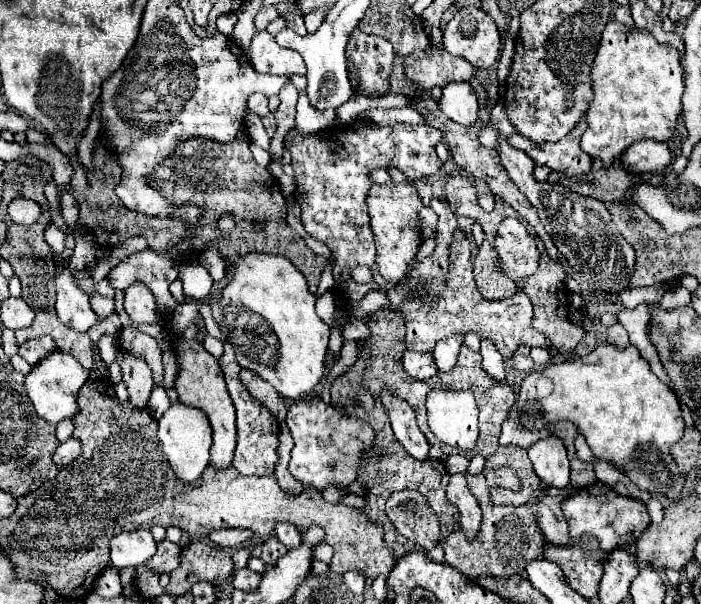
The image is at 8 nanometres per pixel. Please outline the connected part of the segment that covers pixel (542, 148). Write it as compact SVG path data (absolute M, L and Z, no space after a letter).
M582 119L562 141L546 145L534 145L526 141L526 137L516 133L508 137L508 145L524 151L536 165L546 165L552 171L560 171L570 177L584 175L592 167L592 157L580 149L580 137L586 131L586 127L588 123L586 119Z

